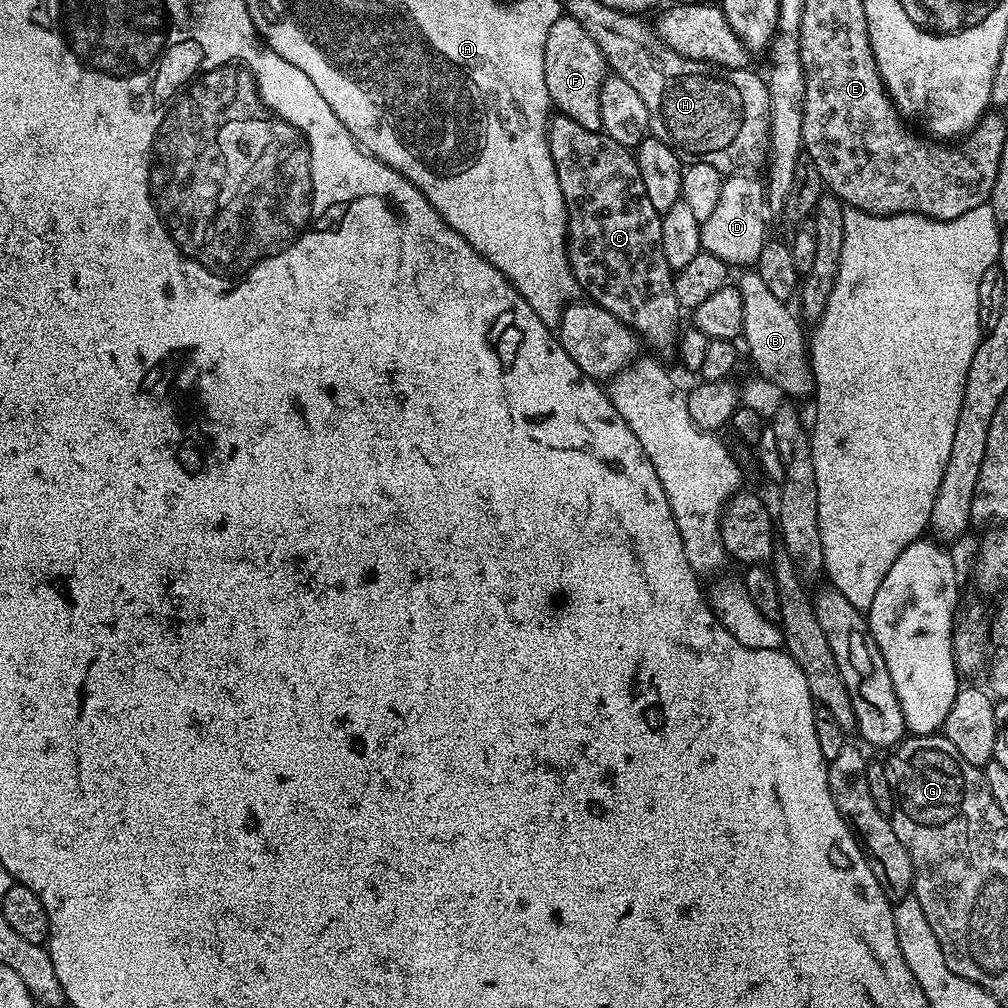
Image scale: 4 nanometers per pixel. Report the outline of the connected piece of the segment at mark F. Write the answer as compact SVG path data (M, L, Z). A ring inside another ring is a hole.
M567 14L558 16L548 25L544 51L546 90L551 107L561 116L574 118L574 122L578 122L578 126L586 126L586 130L601 131L600 91L610 69L602 50L594 46L594 38L582 30L579 22Z

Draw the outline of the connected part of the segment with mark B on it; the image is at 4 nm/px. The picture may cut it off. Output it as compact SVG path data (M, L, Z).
M744 270L739 273L738 287L742 296L742 322L744 331L742 341L748 347L748 356L756 367L755 375L768 379L782 390L785 397L808 396L814 392L812 370L809 357L806 355L806 338L802 336L801 321L788 309L785 301L774 298L770 290L766 290L766 282L762 282L755 270Z

